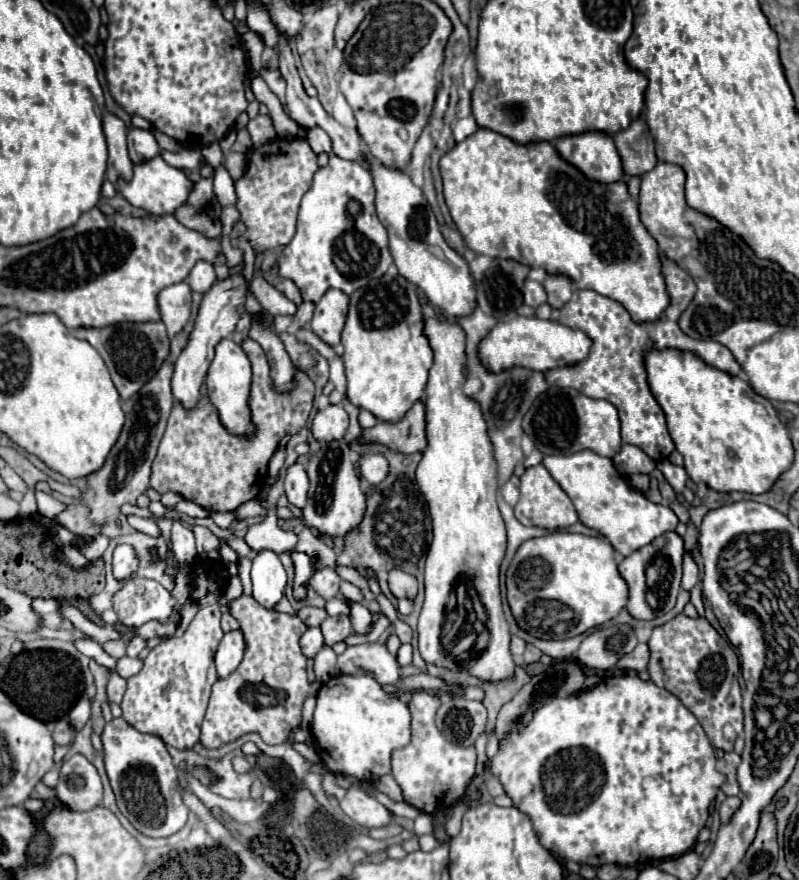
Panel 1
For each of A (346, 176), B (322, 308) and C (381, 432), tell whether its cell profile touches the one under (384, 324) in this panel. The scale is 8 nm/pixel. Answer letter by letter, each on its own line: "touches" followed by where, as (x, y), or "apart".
A: touches (369, 284)
B: touches (344, 321)
C: touches (403, 414)

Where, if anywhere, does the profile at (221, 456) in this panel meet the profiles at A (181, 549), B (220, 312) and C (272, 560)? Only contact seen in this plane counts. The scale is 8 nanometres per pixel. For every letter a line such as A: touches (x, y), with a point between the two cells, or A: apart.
A: apart
B: touches (188, 408)
C: apart

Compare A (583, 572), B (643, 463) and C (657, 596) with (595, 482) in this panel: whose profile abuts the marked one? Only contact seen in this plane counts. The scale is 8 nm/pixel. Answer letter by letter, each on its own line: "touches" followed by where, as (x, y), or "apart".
A: touches (609, 542)
B: touches (617, 469)
C: touches (647, 544)

